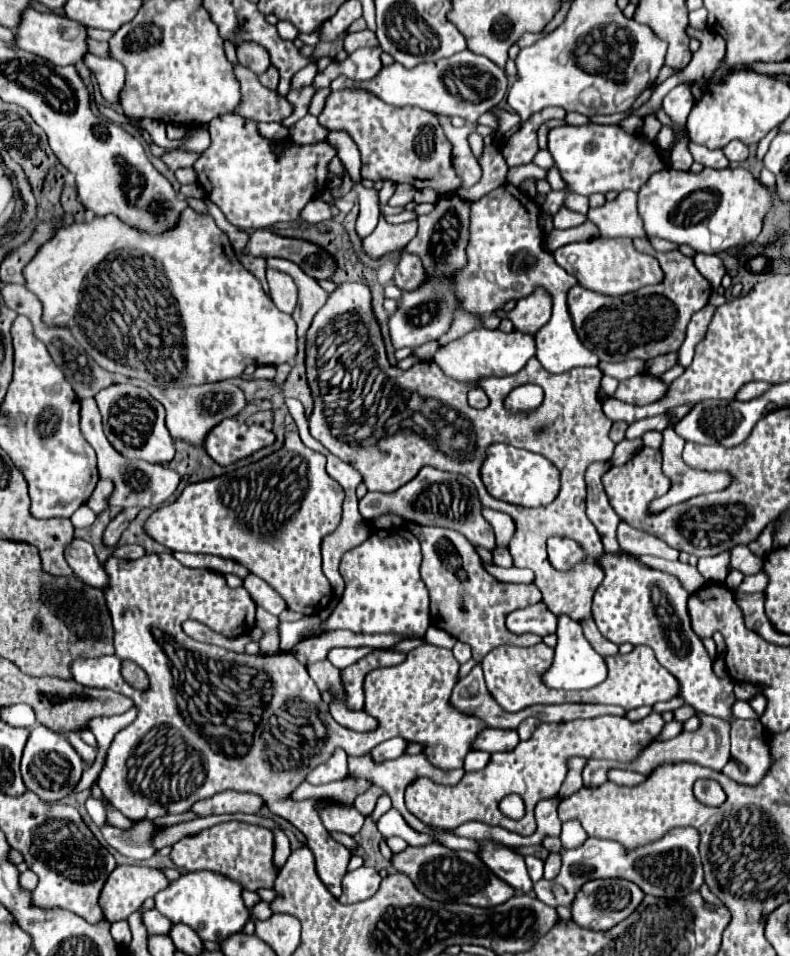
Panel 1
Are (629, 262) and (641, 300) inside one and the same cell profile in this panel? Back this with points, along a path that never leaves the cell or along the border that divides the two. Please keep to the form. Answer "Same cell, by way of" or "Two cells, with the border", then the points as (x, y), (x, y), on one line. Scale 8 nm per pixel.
Two cells, with the border (612, 297), (621, 297), (627, 295), (628, 293), (635, 293), (636, 291), (639, 291), (642, 287), (660, 284), (662, 283), (663, 278)

